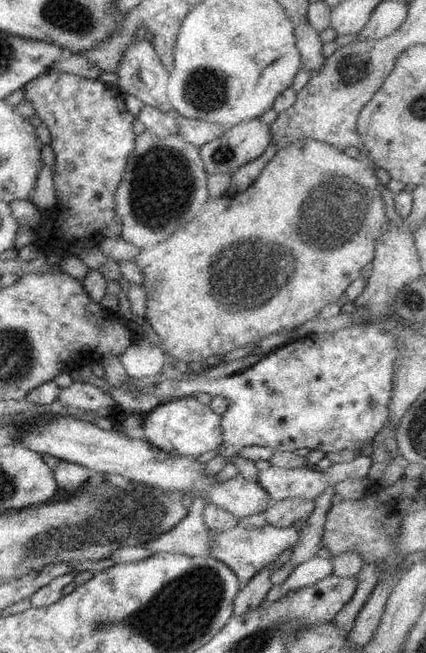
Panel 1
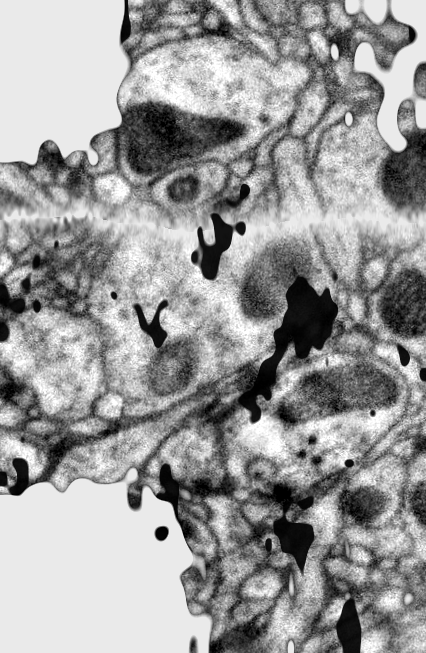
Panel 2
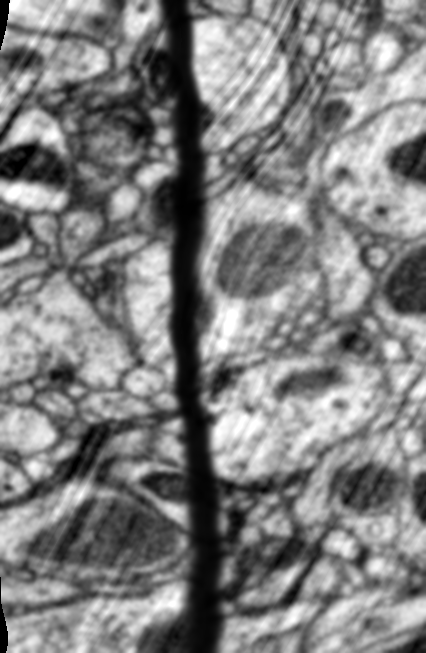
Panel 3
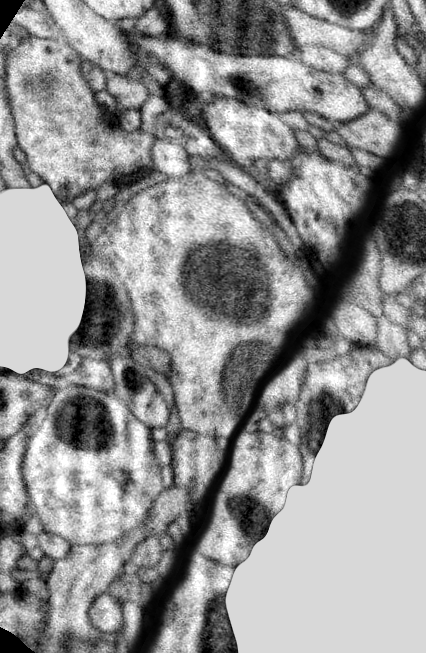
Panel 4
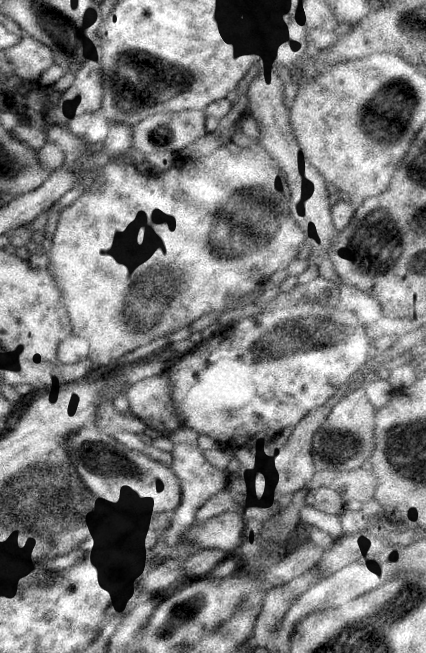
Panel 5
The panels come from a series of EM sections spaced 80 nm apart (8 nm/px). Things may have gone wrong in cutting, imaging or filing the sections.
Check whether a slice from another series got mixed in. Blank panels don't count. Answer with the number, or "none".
none

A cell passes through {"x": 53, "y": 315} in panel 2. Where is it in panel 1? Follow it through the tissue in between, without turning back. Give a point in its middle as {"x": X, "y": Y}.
{"x": 45, "y": 325}

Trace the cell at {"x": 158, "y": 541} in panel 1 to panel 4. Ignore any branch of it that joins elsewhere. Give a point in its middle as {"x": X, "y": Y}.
{"x": 307, "y": 28}

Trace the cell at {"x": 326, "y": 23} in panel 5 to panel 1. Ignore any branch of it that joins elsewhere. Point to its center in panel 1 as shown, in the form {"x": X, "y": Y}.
{"x": 350, "y": 17}

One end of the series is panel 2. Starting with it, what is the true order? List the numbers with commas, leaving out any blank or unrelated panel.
2, 5, 3, 4, 1

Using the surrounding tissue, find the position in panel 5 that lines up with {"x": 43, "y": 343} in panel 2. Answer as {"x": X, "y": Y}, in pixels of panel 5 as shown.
{"x": 7, "y": 289}

